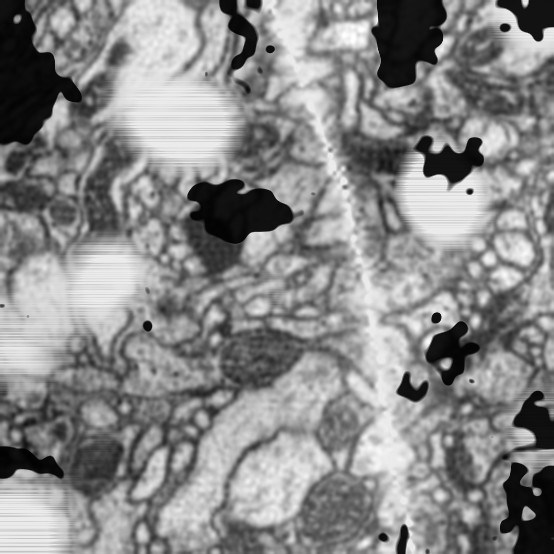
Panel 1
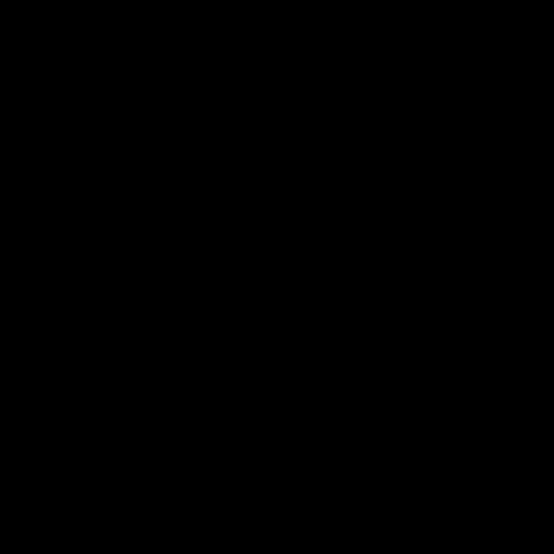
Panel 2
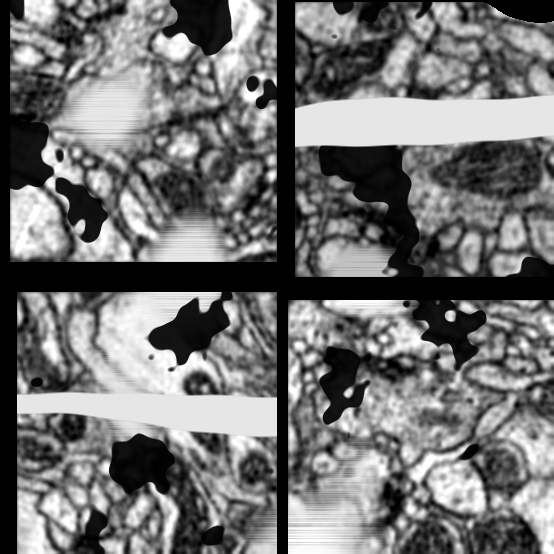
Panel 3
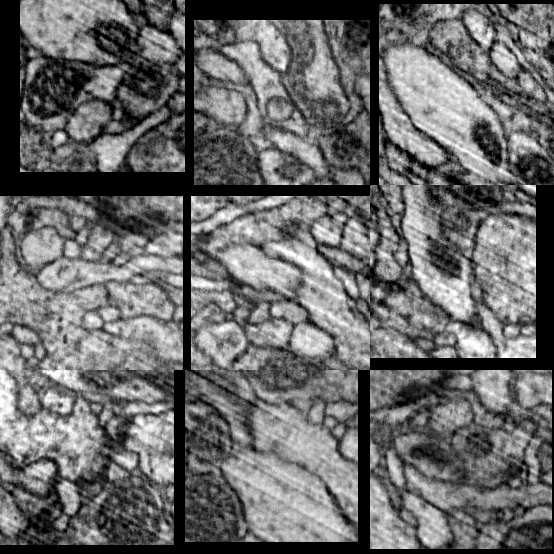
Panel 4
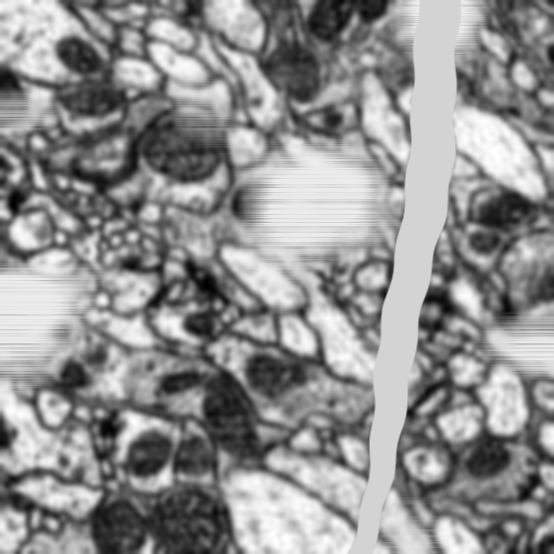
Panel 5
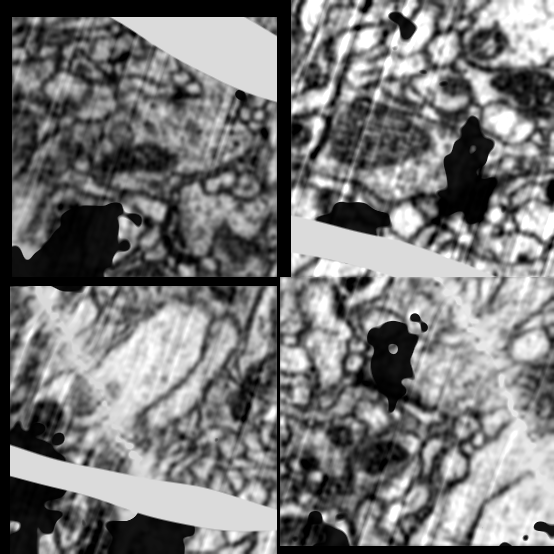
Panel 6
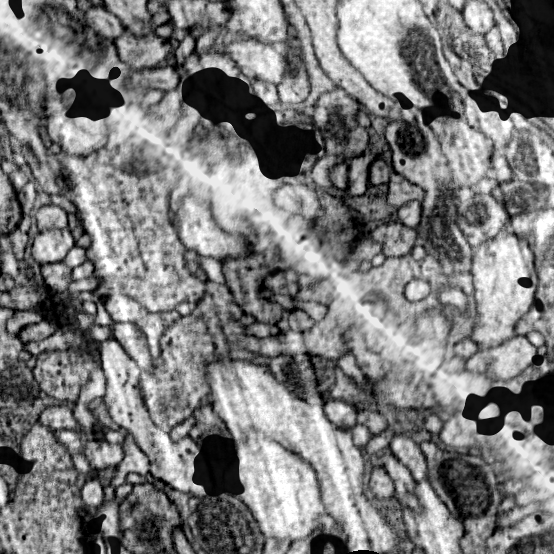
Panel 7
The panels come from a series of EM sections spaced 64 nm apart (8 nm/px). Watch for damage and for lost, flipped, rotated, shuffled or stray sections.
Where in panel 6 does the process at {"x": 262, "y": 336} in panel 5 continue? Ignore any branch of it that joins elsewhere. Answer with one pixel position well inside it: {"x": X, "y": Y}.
{"x": 28, "y": 79}

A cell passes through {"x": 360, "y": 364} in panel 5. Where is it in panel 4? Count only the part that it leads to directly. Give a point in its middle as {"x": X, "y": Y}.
{"x": 326, "y": 299}

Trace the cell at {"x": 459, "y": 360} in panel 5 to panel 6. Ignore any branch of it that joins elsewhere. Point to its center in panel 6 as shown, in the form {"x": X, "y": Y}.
{"x": 352, "y": 364}

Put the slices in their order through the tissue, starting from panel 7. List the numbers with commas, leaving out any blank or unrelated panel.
7, 1, 3, 6, 4, 5

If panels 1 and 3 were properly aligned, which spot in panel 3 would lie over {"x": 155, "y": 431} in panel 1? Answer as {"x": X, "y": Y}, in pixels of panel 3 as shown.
{"x": 128, "y": 163}

